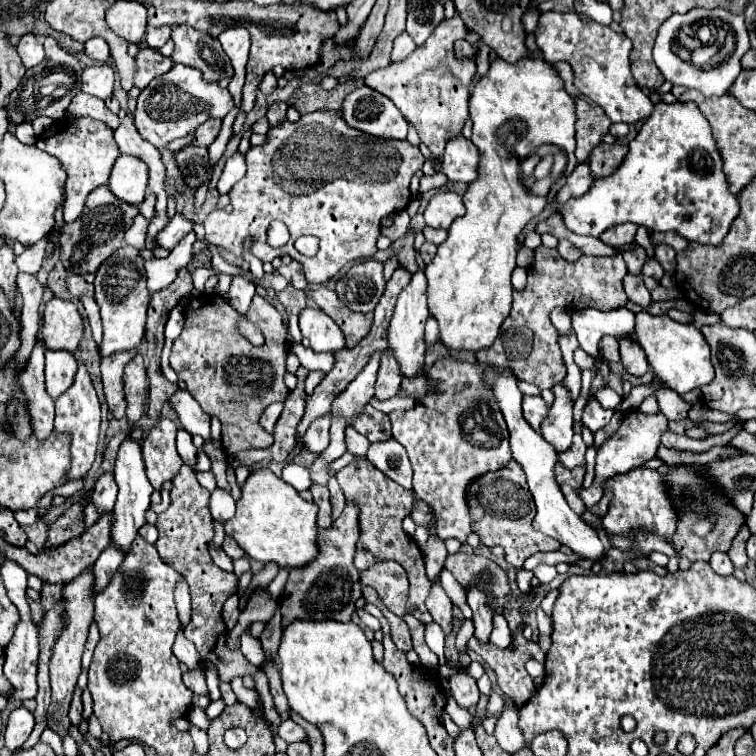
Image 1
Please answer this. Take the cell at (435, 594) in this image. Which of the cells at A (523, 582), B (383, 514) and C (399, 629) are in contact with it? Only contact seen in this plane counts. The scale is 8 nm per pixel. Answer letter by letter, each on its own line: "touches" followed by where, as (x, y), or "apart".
A: apart
B: touches (425, 604)
C: apart

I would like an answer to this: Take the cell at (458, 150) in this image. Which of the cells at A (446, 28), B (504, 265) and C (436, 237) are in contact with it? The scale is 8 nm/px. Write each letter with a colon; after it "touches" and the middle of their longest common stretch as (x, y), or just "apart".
A: touches (446, 144)
B: touches (479, 161)
C: apart

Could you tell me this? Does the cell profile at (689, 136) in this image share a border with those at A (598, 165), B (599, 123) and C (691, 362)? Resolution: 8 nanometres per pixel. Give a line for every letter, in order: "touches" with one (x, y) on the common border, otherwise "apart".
A: touches (616, 167)
B: apart
C: apart

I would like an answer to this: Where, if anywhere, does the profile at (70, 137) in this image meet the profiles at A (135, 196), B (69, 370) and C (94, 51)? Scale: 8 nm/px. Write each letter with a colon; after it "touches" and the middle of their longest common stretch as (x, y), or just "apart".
A: touches (111, 169)
B: apart
C: apart

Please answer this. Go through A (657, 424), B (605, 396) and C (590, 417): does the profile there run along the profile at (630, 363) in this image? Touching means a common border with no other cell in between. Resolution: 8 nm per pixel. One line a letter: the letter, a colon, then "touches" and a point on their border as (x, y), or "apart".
A: apart
B: apart
C: apart

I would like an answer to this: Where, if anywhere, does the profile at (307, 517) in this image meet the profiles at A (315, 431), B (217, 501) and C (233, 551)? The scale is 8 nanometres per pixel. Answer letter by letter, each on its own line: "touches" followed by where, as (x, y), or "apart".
A: apart
B: touches (234, 513)
C: touches (237, 543)

